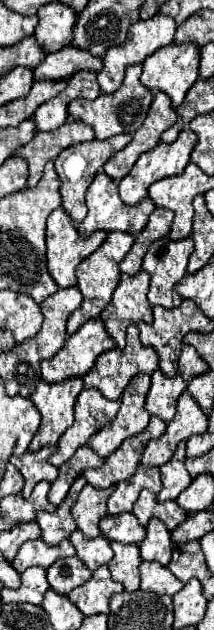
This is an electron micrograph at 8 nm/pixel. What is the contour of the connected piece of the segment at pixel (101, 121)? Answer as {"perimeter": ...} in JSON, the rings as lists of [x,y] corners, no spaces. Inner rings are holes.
{"perimeter":[[[136,64],[136,66],[130,66],[126,70],[126,78],[122,82],[122,86],[114,92],[114,94],[104,94],[104,96],[98,96],[96,100],[72,100],[68,104],[68,120],[82,120],[84,124],[92,126],[94,134],[96,134],[96,140],[104,140],[104,138],[110,138],[110,136],[116,136],[116,134],[134,134],[140,124],[144,122],[146,118],[146,112],[148,112],[148,106],[150,102],[154,100],[152,92],[146,90],[146,86],[140,84],[140,72],[142,72],[142,66]]]}

